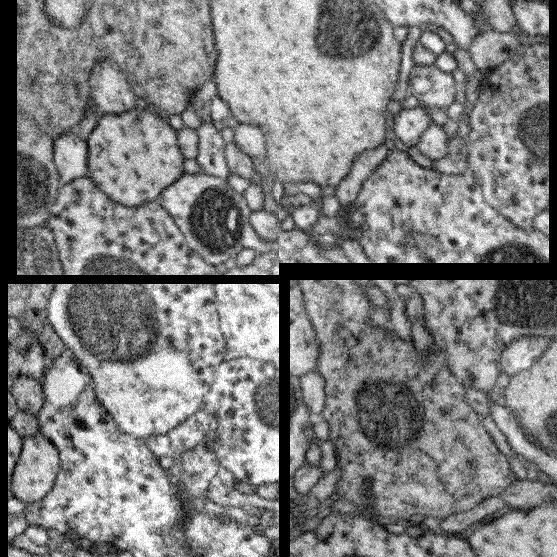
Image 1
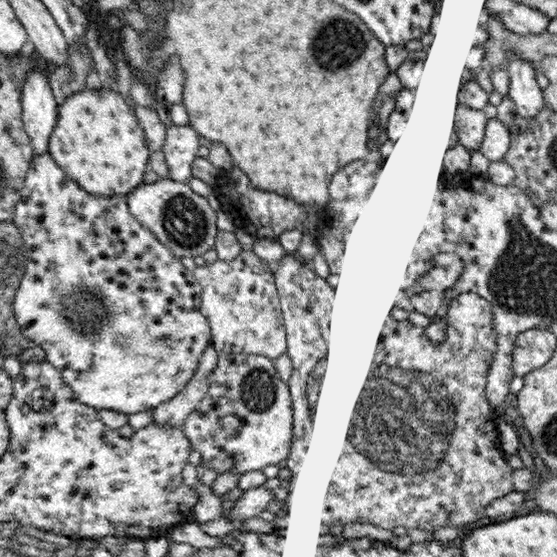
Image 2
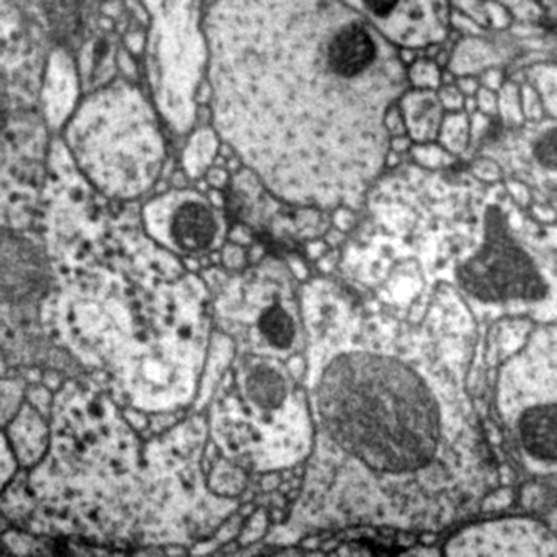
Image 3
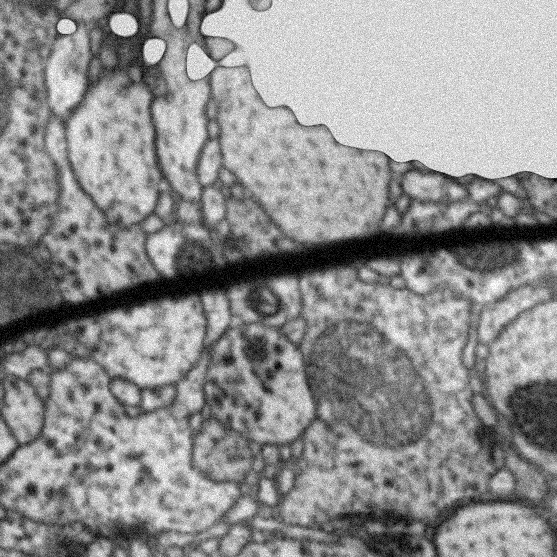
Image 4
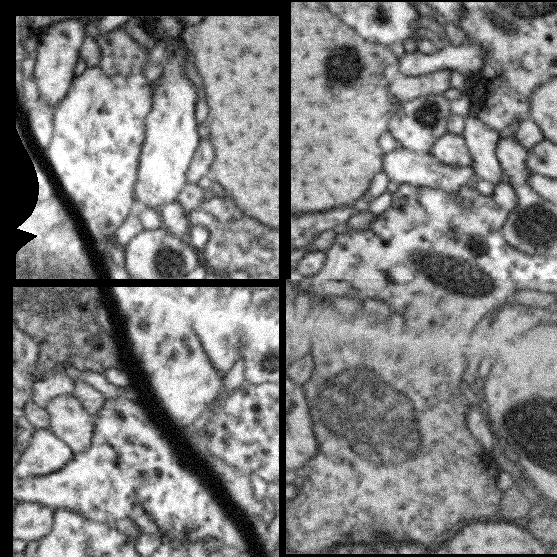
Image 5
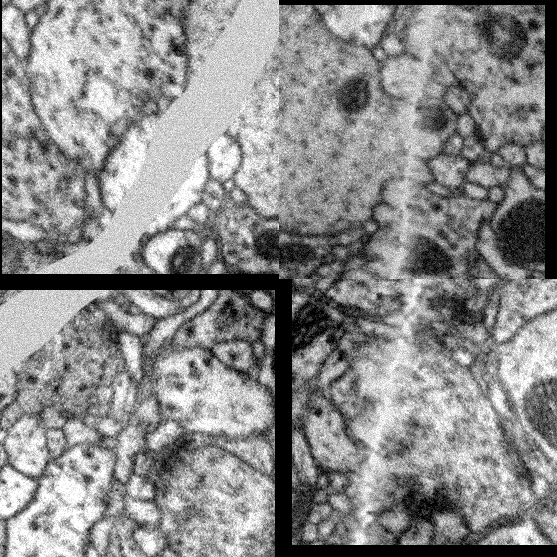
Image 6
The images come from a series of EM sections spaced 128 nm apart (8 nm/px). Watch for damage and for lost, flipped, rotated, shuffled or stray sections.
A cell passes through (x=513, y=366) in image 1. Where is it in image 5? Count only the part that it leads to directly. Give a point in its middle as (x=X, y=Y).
(x=513, y=320)

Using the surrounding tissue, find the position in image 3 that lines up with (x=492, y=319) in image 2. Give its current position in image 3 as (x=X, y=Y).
(x=466, y=312)

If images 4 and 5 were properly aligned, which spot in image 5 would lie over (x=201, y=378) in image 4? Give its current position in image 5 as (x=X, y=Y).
(x=199, y=430)

